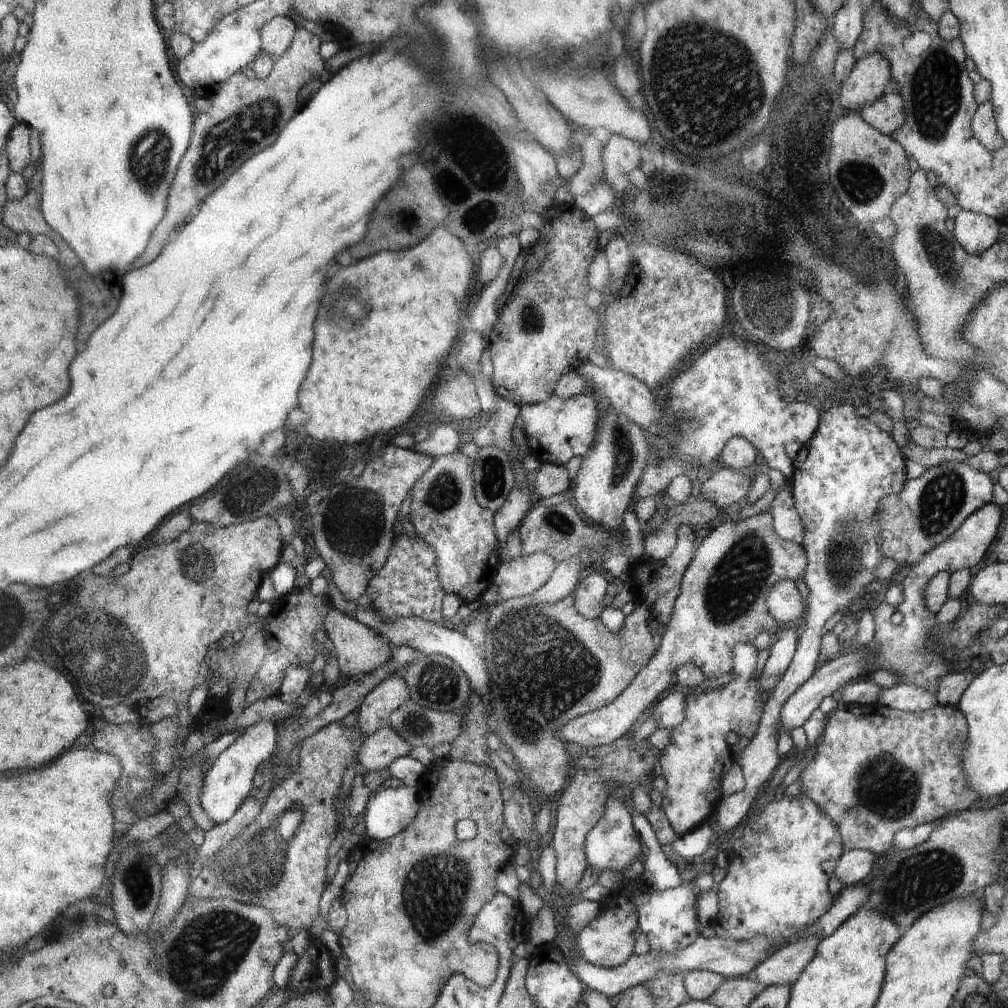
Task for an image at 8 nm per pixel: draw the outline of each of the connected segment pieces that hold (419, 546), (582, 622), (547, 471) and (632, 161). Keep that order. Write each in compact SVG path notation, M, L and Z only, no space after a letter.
M400 532L386 566L369 584L366 600L383 618L419 616L437 625L446 623L442 607L447 594L438 576L437 555L421 538L408 538Z
M573 594L567 595L557 602L547 604L531 602L529 597L515 598L514 600L503 601L491 607L489 614L488 629L486 630L488 638L482 648L482 654L486 660L486 670L489 671L491 682L491 698L487 700L487 708L489 708L488 731L494 733L501 742L501 746L506 747L515 756L517 770L522 776L522 783L528 785L537 796L551 800L550 795L553 792L557 792L557 790L563 790L563 786L567 784L565 776L567 776L568 743L562 741L560 737L561 730L574 719L611 705L635 681L641 670L649 665L649 662L658 650L655 648L655 642L653 642L653 631L649 629L651 614L645 606L637 604L636 609L626 616L624 630L619 635L609 631L600 619L587 619L583 617L576 608Z
M543 463L541 470L536 474L532 489L537 498L544 500L555 494L569 495L573 485L574 479L567 466Z
M620 135L611 138L602 151L604 176L616 192L625 192L631 186L629 174L641 164L639 144Z

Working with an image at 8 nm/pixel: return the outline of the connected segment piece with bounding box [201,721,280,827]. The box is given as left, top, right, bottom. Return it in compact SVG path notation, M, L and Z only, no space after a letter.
M261 721L243 730L237 742L213 761L206 775L201 803L216 827L234 818L243 804L256 794L253 778L262 762L274 760L279 748L279 738L278 723Z

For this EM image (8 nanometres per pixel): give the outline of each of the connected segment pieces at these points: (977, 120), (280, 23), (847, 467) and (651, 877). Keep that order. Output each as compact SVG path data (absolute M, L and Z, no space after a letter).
M986 101L976 106L975 113L970 121L972 136L986 150L995 151L1005 144L1000 138L995 122L994 110L990 102Z
M287 16L277 17L267 22L261 30L261 49L267 51L274 59L287 54L297 34L295 21Z
M834 400L828 403L818 416L818 426L813 437L807 443L802 444L792 460L792 474L789 480L790 492L795 513L799 516L805 530L802 544L799 546L806 555L806 566L800 578L807 587L807 599L803 601L804 610L795 655L781 679L774 685L770 700L764 705L756 736L749 739L749 744L739 752L739 758L736 760L736 764L742 771L744 788L739 793L722 797L719 806L716 807L717 825L721 827L723 833L732 832L745 821L754 802L759 797L759 790L763 788L767 780L770 780L777 764L782 761L776 752L778 713L785 700L794 694L795 690L798 690L799 686L802 686L816 670L815 664L820 654L822 640L821 630L823 630L825 622L836 611L846 614L857 598L879 585L878 582L875 584L873 581L873 570L875 570L875 564L883 556L878 552L876 546L878 525L874 517L878 501L889 493L900 493L900 489L907 480L904 468L905 459L887 433L881 432L867 418L855 416L854 410L855 408L841 406Z
M633 811L632 820L635 831L649 849L644 864L645 872L641 876L645 884L650 887L649 890L661 892L682 886L681 876L679 876L680 866L665 858L661 848L663 844L660 843L659 836L655 835L646 816Z

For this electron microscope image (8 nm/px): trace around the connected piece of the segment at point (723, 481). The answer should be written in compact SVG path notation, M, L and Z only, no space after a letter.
M716 465L714 474L703 482L697 495L712 501L719 509L735 502L743 503L750 496L752 483L748 479L737 474L735 469Z

